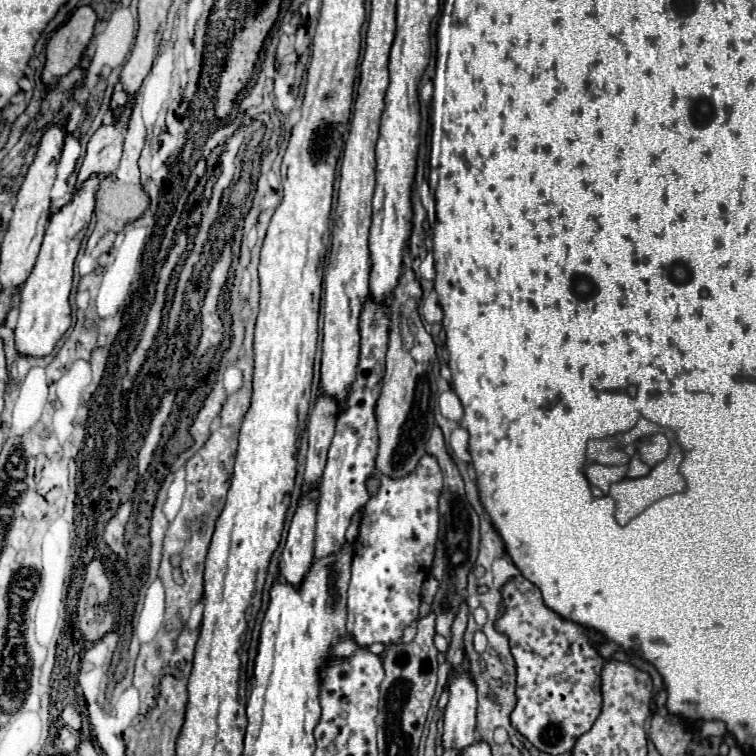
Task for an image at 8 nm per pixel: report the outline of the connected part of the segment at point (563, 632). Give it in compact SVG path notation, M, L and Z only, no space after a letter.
M524 576L512 578L504 588L504 614L498 618L496 628L508 636L510 650L516 660L518 684L516 684L516 708L512 712L514 728L526 736L538 750L548 754L564 754L570 752L574 742L592 728L594 720L600 714L602 694L600 694L600 670L604 666L604 658L594 650L588 632L584 626L574 624L570 620L560 618L548 606L544 606L540 590L528 582Z

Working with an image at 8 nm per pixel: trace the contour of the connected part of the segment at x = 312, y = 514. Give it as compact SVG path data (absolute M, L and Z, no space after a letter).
M318 492L304 496L292 518L286 548L282 552L280 576L284 582L300 588L314 558L314 524L316 524Z

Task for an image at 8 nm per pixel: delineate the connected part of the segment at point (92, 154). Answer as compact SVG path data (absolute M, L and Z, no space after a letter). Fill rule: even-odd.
M124 110L118 124L110 122L94 132L94 136L88 142L84 164L78 172L76 186L84 184L92 174L98 174L100 180L104 180L106 176L116 172L120 156L122 156L122 138L126 132L124 126L128 122L128 116L130 116L130 112Z

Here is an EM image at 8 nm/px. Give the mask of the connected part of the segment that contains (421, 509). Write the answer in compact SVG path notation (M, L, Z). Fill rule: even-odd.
M424 454L418 468L408 478L384 478L378 494L368 500L354 544L352 576L348 584L346 628L356 636L356 642L396 644L404 628L418 618L420 588L436 552L440 492L440 466L436 466L436 458Z

